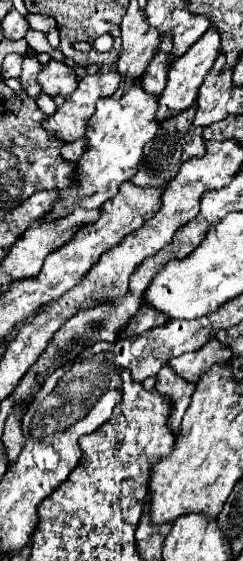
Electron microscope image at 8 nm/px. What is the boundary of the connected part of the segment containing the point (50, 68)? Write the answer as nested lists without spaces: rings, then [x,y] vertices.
[[[51,59],[39,73],[39,85],[43,87],[43,93],[51,97],[69,97],[77,89],[77,73],[69,65]]]

